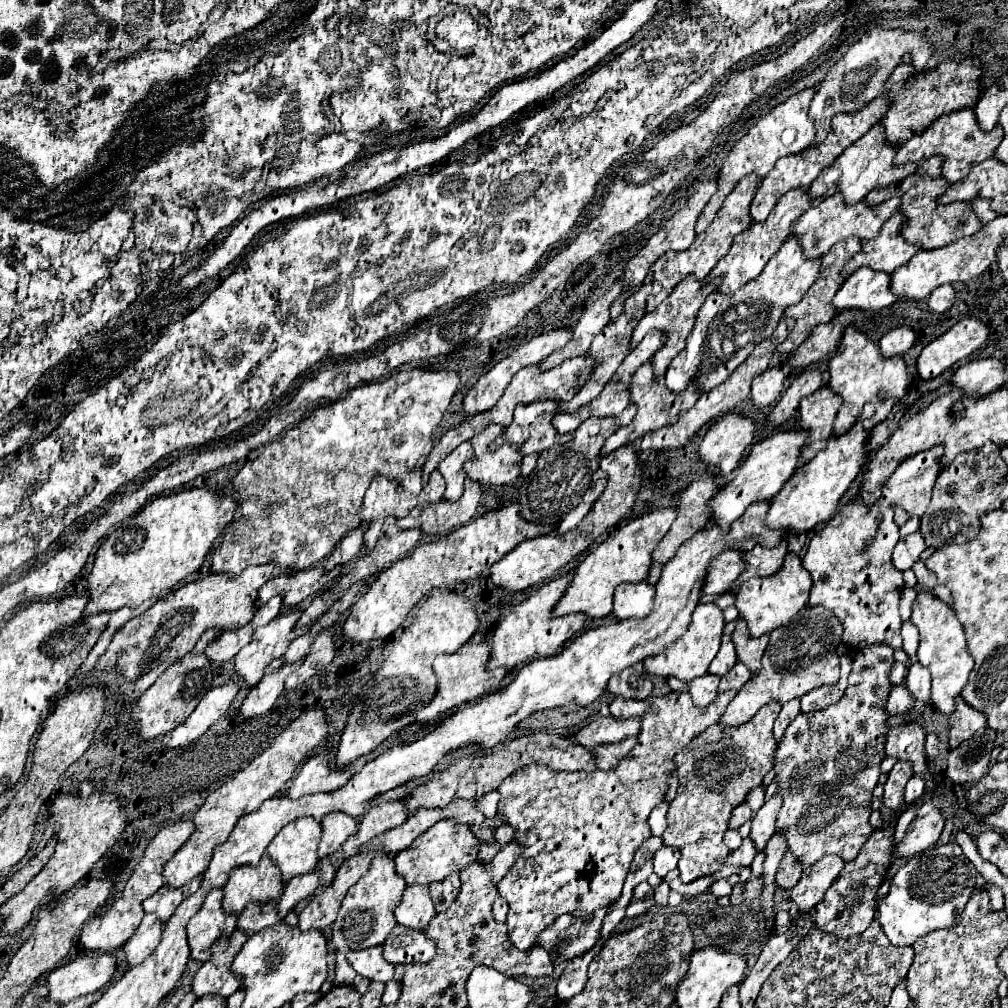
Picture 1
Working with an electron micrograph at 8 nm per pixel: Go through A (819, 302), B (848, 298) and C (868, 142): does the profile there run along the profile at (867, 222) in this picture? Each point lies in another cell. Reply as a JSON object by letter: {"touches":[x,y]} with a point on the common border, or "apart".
{"A":{"touches":[841,241]},"B":"apart","C":{"touches":[845,202]}}

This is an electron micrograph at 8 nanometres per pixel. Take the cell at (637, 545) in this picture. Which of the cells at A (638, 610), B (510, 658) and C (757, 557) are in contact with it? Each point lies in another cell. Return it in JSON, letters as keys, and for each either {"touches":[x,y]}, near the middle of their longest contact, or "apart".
{"A":{"touches":[616,588]},"B":{"touches":[567,613]},"C":"apart"}

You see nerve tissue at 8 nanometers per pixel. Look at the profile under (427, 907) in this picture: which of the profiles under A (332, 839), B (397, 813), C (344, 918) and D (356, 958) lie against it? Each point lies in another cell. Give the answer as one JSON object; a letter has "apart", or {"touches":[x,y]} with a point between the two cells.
{"A":"apart","B":"apart","C":{"touches":[397,905]},"D":"apart"}

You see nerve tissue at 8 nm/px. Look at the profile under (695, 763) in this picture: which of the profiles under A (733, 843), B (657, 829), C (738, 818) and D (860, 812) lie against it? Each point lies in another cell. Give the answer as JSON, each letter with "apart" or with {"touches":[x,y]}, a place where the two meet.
{"A":{"touches":[724,841]},"B":{"touches":[665,820]},"C":{"touches":[732,812]},"D":{"touches":[773,755]}}

